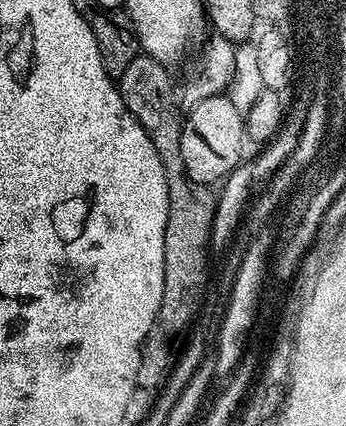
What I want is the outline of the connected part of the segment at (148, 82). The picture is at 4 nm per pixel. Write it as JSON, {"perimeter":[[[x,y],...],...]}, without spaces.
{"perimeter":[[[137,54],[129,62],[125,74],[117,78],[117,87],[125,106],[141,122],[145,134],[157,146],[161,166],[165,166],[165,178],[169,186],[169,214],[165,226],[165,282],[161,294],[161,306],[155,315],[147,339],[139,354],[139,369],[136,385],[150,390],[162,389],[170,378],[171,370],[177,359],[175,339],[183,336],[181,326],[187,324],[188,317],[195,312],[199,300],[200,288],[203,288],[203,243],[207,232],[214,226],[216,197],[207,196],[208,189],[194,184],[187,177],[185,166],[181,162],[181,130],[185,119],[179,113],[179,100],[175,97],[177,80],[171,77],[172,69],[157,62],[157,58],[146,54]]]}

